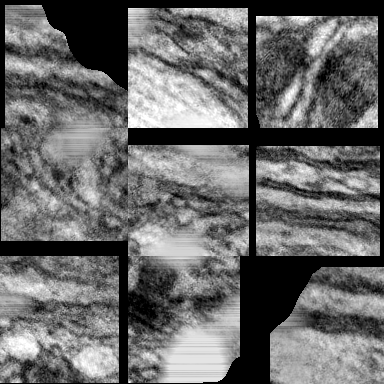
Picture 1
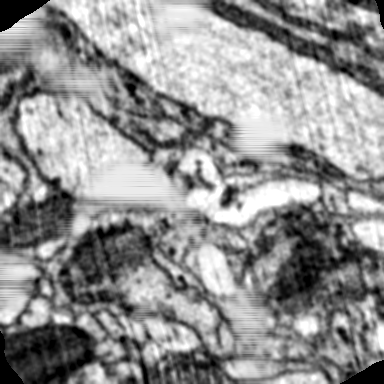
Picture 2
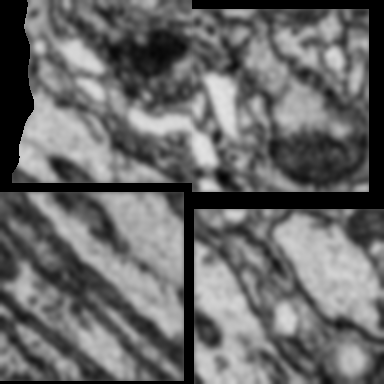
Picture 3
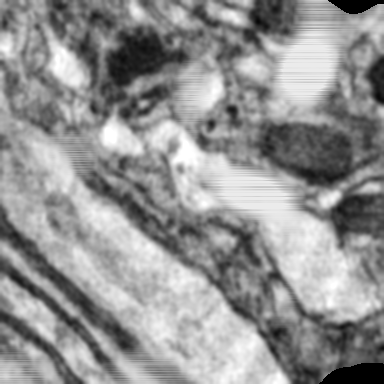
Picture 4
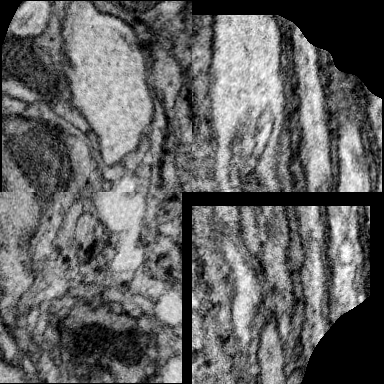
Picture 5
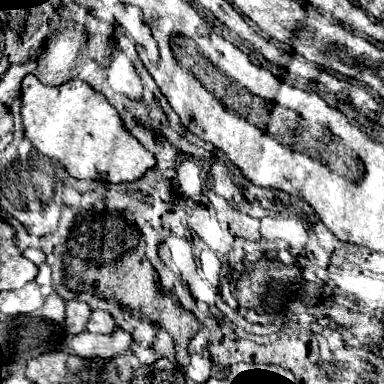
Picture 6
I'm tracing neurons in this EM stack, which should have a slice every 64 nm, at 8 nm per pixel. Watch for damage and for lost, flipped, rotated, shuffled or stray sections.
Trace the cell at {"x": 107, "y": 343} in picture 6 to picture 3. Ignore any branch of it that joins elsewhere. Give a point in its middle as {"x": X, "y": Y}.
{"x": 356, "y": 39}

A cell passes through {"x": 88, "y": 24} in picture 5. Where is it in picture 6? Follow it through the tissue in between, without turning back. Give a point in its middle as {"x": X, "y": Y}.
{"x": 67, "y": 122}

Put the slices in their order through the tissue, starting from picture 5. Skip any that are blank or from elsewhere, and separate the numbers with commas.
5, 1, 4, 2, 3, 6

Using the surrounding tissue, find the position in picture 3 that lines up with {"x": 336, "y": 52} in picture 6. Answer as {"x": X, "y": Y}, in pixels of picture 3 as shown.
{"x": 55, "y": 305}

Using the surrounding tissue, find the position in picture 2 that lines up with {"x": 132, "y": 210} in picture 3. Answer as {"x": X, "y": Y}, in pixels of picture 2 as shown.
{"x": 273, "y": 114}

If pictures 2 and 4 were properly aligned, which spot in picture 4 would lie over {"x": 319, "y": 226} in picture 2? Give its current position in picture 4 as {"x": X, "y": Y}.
{"x": 105, "y": 96}

